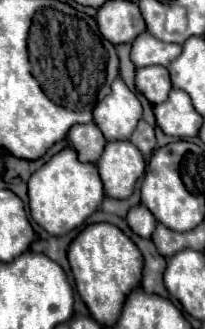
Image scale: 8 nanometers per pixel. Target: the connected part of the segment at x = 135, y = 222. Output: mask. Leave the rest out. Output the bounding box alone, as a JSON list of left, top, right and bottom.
[126,204,156,238]

